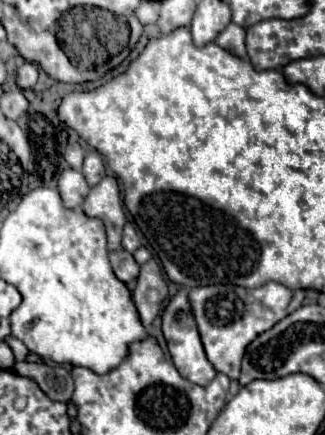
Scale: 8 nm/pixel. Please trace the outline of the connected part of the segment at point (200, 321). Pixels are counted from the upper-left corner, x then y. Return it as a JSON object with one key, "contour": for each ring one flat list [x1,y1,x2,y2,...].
{"contour":[[266,282,256,290,240,288,240,286,198,286,190,290,190,302,194,310,194,318,204,342,204,350,216,372,226,374,236,380,240,374,240,362,246,352,246,346,262,332,270,330,276,322,292,314,298,306,302,306,306,298,304,290,290,290,278,282]]}

